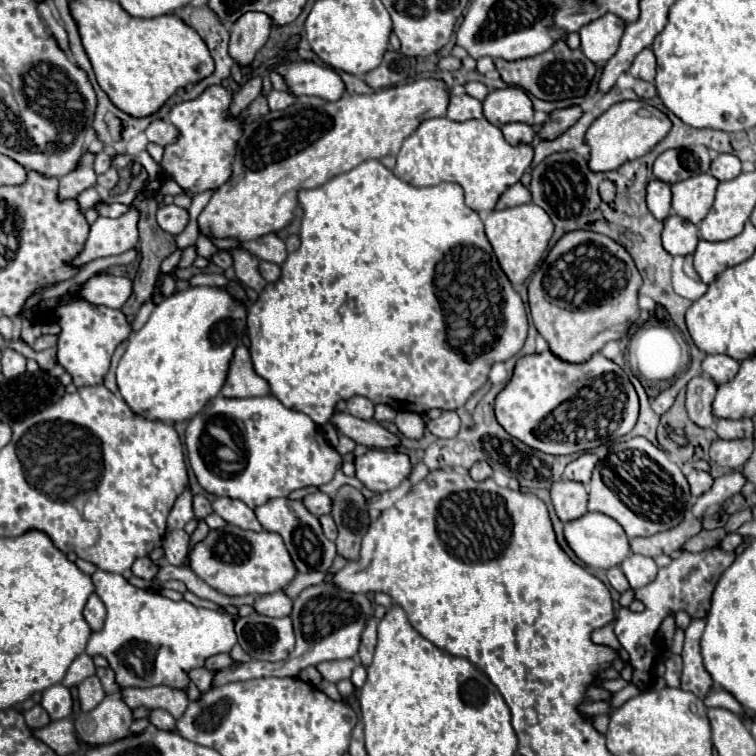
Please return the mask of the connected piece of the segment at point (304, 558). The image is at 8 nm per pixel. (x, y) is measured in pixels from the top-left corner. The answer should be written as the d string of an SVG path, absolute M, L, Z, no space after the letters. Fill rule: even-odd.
M273 498L261 506L255 508L255 516L261 522L261 526L267 532L275 532L283 538L295 566L299 572L311 572L311 570L329 570L333 558L337 556L335 544L323 536L319 518L313 516L301 500L291 498Z

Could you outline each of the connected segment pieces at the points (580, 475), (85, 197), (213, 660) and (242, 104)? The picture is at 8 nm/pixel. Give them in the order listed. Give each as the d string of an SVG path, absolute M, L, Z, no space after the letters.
M581 454L577 460L573 460L571 464L567 464L567 468L563 472L563 478L587 484L591 480L591 472L593 472L597 460L599 458L595 454Z
M89 188L89 190L81 192L81 196L79 196L79 208L81 208L81 212L87 212L95 202L99 202L99 196L97 196L95 188Z
M217 654L217 656L211 656L205 664L205 668L209 670L221 670L221 668L233 668L233 664L241 664L241 662L235 662L229 654Z
M255 76L255 78L247 80L245 86L233 94L233 102L229 106L229 116L237 118L259 96L259 92L261 92L261 78Z

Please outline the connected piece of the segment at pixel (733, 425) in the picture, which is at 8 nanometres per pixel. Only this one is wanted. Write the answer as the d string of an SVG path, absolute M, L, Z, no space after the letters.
M743 418L743 420L717 420L717 430L715 432L723 440L753 438L753 422L749 418Z

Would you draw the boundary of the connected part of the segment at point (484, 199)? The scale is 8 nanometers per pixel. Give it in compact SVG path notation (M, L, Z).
M443 116L421 122L421 126L403 142L393 174L413 186L455 182L465 190L465 204L471 210L491 212L499 196L521 180L523 172L533 162L533 154L533 144L507 144L501 130L485 118L453 122Z

